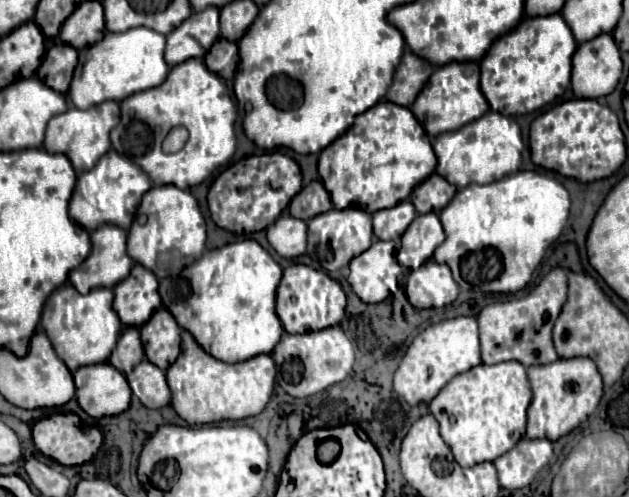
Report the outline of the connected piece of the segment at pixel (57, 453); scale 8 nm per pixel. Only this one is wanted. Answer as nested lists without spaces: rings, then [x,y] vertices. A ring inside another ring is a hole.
[[[56,413],[36,421],[32,427],[32,435],[36,449],[42,455],[58,461],[60,465],[84,465],[102,445],[102,433],[96,427],[86,427],[74,413]]]

